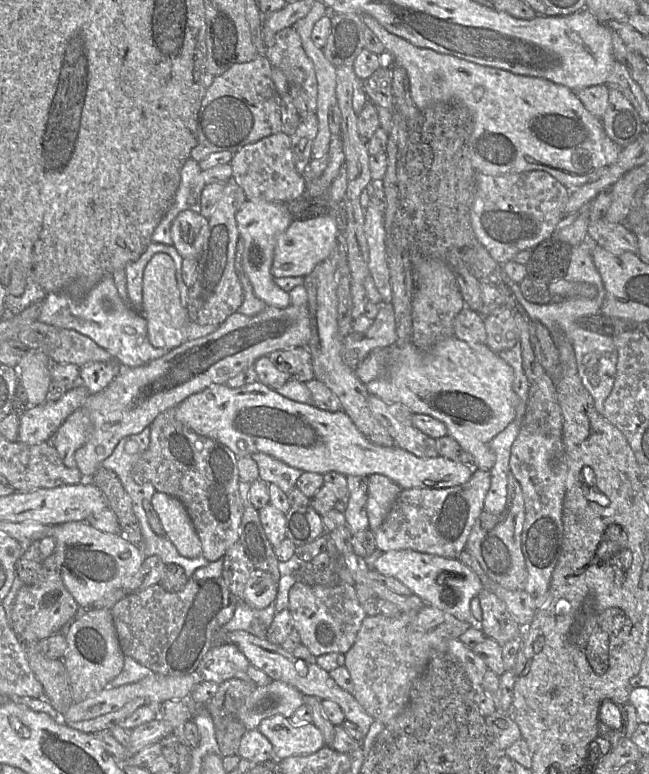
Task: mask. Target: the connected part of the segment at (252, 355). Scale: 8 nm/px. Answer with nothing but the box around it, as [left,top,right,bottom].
[75,304,310,481]

